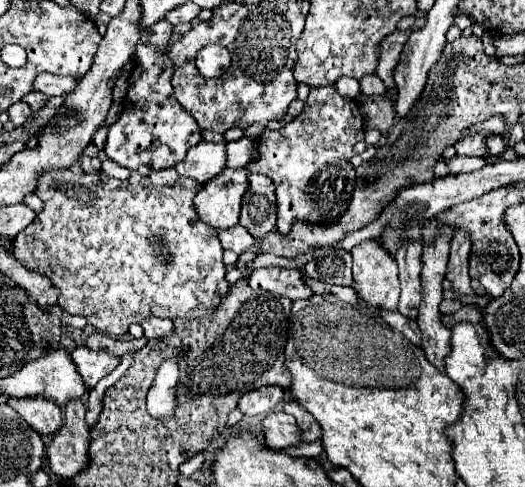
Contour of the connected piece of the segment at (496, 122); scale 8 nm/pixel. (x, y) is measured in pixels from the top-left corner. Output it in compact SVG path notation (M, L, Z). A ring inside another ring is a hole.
M492 116L492 118L488 118L486 122L480 122L480 124L476 124L476 126L472 126L472 130L466 130L466 134L464 136L470 136L470 134L474 134L474 132L478 132L478 130L488 130L488 132L498 132L498 134L502 134L504 132L504 128L506 128L506 120L504 120L504 116Z

